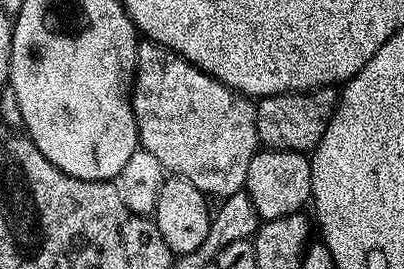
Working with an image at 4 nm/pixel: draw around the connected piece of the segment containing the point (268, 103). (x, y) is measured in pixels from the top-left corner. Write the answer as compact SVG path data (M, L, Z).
M332 86L314 88L311 92L283 92L257 99L256 129L260 144L274 150L311 153L318 142L322 142L322 134L326 134L326 126L336 113L337 99L337 89Z

